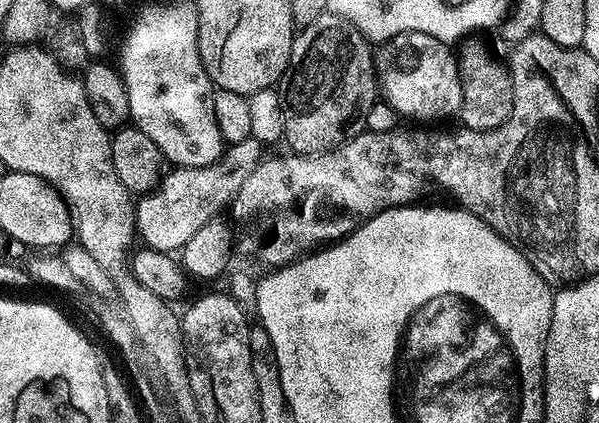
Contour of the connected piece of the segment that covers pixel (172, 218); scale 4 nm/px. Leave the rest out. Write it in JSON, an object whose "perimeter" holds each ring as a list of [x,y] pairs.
{"perimeter":[[[246,139],[240,143],[232,143],[226,148],[223,158],[215,163],[204,167],[180,167],[172,166],[160,178],[158,186],[154,190],[140,194],[135,203],[135,230],[140,240],[154,251],[165,251],[168,253],[178,252],[182,247],[200,231],[206,223],[216,218],[218,211],[226,212],[230,208],[237,193],[253,171],[257,169],[260,162],[265,158],[265,145],[256,139]]]}

